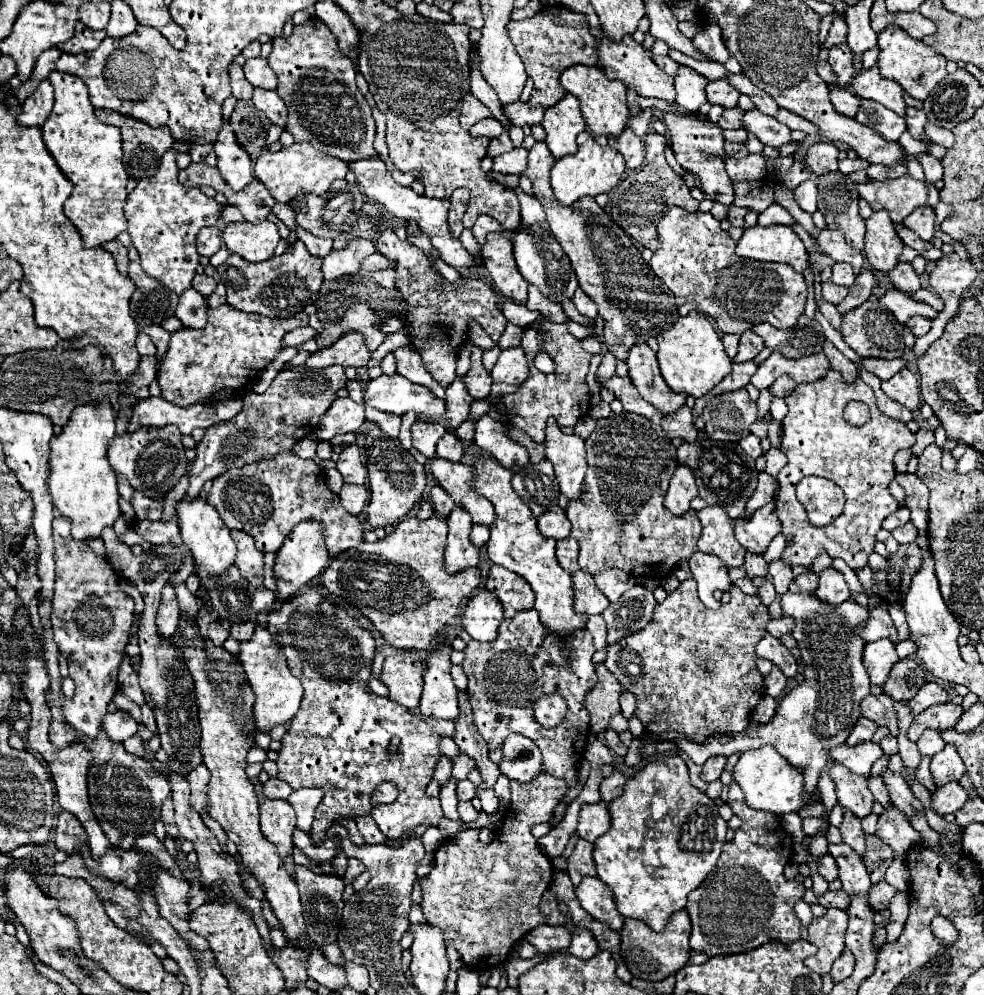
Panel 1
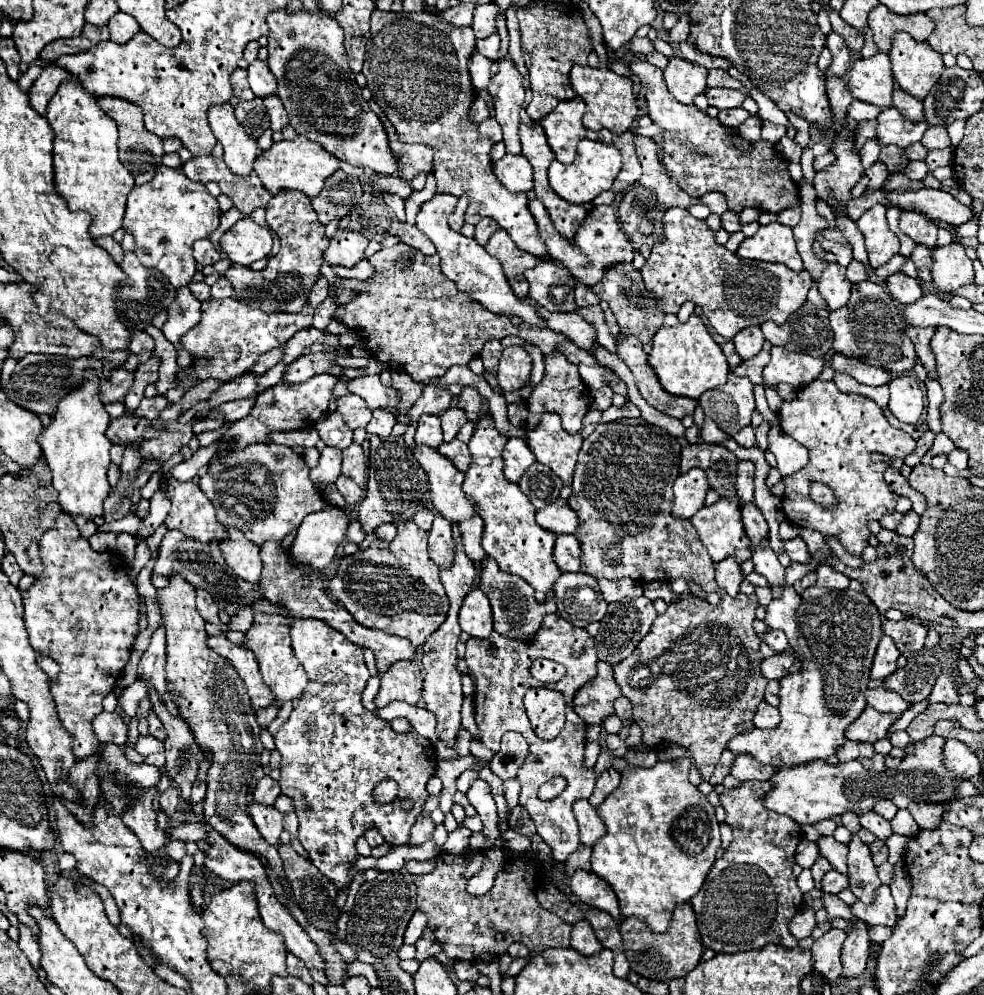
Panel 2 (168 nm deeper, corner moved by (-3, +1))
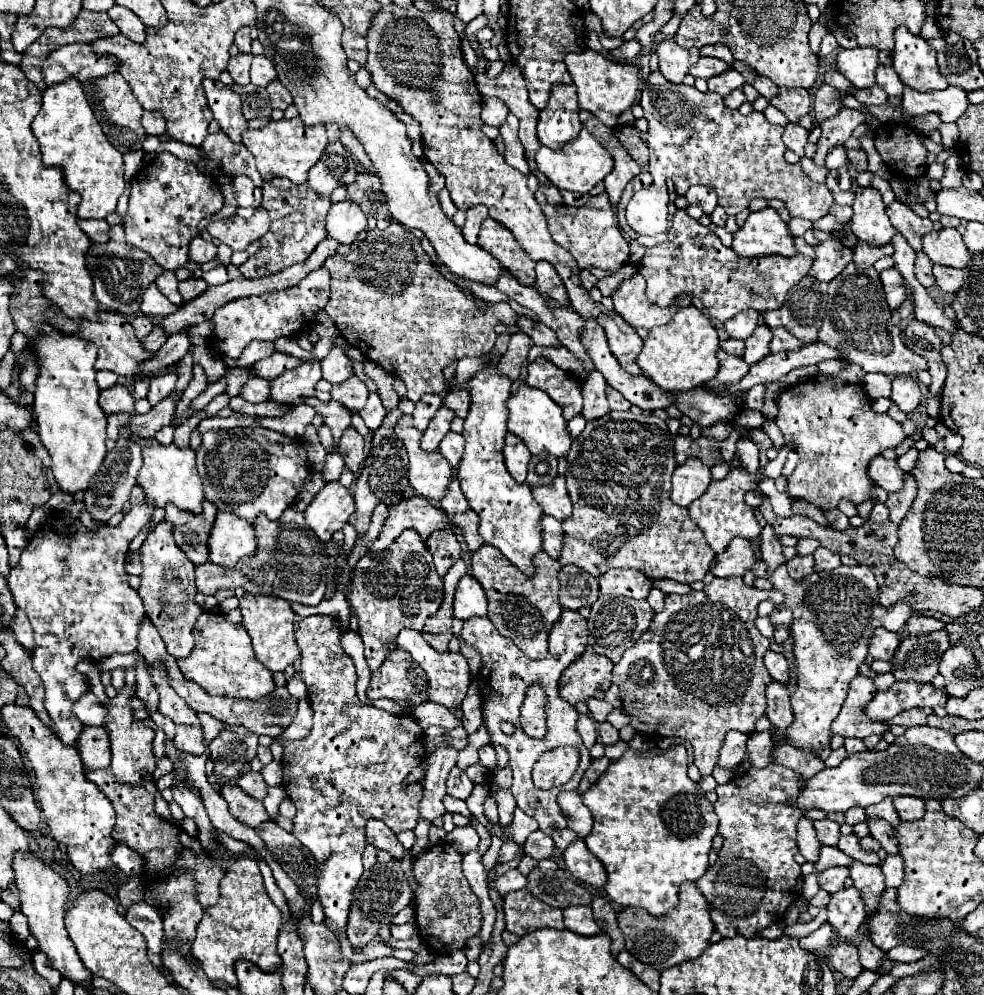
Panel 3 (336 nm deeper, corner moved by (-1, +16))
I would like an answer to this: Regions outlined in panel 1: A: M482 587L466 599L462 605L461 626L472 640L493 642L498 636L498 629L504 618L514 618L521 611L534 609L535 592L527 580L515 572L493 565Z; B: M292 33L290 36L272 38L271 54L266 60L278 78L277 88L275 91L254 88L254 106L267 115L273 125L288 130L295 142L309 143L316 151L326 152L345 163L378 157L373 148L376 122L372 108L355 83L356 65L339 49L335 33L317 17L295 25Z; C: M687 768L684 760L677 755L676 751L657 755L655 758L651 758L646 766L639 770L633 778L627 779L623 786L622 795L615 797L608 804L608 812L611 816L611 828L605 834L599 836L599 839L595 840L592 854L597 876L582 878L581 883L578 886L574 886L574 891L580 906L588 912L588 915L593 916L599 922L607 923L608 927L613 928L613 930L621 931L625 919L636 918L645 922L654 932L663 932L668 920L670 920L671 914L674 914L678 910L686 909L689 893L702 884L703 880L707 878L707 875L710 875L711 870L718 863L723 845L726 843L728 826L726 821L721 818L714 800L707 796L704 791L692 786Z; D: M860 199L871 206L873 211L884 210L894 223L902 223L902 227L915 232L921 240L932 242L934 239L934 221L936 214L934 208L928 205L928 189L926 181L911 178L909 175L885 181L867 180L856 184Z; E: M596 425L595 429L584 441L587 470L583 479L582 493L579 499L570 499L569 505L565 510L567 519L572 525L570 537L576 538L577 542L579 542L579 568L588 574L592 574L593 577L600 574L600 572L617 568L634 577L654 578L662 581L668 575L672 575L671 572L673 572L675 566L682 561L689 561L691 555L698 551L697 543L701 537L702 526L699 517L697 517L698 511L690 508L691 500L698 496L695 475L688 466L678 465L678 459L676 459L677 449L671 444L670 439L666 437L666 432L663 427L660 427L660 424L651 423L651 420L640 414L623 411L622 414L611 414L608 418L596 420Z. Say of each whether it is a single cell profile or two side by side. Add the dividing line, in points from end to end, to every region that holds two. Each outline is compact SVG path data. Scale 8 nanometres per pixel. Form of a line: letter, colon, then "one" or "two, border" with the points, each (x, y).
A: two, border (482, 587), (496, 597), (502, 606), (504, 617)
B: two, border (276, 91), (287, 110), (284, 127)
C: two, border (595, 877), (598, 877), (611, 890), (616, 909), (626, 918)
D: two, border (928, 205), (916, 207), (902, 223)
E: two, border (678, 465), (669, 478), (663, 504), (668, 511), (675, 515), (681, 515), (690, 509)

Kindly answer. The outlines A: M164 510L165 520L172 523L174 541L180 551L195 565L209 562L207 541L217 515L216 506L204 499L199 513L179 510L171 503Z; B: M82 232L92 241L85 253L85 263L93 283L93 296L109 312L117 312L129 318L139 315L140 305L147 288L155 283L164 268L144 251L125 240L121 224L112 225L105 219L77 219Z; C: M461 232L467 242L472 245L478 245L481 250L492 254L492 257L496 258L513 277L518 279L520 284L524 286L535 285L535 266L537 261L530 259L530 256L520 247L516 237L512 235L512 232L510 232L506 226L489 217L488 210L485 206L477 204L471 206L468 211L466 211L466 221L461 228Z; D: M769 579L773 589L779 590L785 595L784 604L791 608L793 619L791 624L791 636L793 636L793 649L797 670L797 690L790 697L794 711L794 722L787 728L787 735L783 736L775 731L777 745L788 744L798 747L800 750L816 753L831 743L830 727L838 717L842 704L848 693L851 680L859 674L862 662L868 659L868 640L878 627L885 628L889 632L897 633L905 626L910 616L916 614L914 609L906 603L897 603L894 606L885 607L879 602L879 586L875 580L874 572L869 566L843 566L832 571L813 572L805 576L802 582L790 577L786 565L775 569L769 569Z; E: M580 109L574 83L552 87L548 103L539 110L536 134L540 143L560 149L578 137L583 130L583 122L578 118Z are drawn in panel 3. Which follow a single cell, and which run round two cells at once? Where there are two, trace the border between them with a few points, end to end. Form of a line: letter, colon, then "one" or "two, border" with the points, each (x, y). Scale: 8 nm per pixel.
A: one
B: two, border (111, 227), (108, 230), (106, 240), (92, 243)
C: two, border (488, 217), (480, 225), (477, 233), (477, 244)
D: one
E: one

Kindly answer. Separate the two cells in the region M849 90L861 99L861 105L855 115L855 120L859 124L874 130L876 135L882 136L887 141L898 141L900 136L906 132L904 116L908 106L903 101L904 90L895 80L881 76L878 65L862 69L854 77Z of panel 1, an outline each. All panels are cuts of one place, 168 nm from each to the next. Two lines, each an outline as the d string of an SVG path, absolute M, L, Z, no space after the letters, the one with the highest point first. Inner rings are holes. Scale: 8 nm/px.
M878 65L862 69L854 77L849 90L860 99L873 100L899 116L905 116L908 106L903 101L903 88L895 80L881 76Z
M861 99L855 120L887 141L898 141L906 132L904 117L873 100Z

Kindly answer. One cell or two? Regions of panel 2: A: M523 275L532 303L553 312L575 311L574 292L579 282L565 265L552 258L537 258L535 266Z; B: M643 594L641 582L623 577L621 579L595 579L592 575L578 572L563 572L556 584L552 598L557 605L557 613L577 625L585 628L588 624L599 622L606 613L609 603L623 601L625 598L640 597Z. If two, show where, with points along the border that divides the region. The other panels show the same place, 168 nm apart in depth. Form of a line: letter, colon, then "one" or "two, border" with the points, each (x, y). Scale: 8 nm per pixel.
A: one
B: two, border (597, 579), (599, 591), (608, 603)

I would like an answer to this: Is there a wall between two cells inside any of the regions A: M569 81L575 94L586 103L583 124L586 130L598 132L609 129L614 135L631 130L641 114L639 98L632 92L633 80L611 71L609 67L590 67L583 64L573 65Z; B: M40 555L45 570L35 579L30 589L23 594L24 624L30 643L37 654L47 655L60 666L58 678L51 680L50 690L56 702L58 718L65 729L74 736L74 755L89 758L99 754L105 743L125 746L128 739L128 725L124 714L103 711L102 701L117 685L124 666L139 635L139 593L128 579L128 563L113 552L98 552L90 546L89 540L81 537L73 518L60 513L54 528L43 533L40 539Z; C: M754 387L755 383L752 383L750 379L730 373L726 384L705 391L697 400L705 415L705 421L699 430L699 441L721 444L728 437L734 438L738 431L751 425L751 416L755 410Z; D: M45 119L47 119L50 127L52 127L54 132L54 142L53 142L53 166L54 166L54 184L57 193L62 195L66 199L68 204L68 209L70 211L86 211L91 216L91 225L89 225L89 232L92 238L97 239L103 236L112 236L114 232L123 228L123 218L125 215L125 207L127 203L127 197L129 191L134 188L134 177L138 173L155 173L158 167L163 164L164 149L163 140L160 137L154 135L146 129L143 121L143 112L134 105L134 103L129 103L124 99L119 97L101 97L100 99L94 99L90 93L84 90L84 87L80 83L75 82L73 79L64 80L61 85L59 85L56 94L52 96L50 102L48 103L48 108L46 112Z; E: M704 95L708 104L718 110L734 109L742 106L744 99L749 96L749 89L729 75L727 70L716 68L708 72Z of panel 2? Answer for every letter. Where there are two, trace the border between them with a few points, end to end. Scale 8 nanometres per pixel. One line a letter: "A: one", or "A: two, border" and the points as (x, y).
A: one
B: two, border (103, 711), (91, 722), (93, 732), (102, 744)
C: two, border (705, 418), (709, 418), (728, 436)
D: two, border (97, 100), (96, 103), (117, 125), (118, 157), (121, 164), (134, 176)
E: two, border (707, 88), (735, 88), (746, 96)

